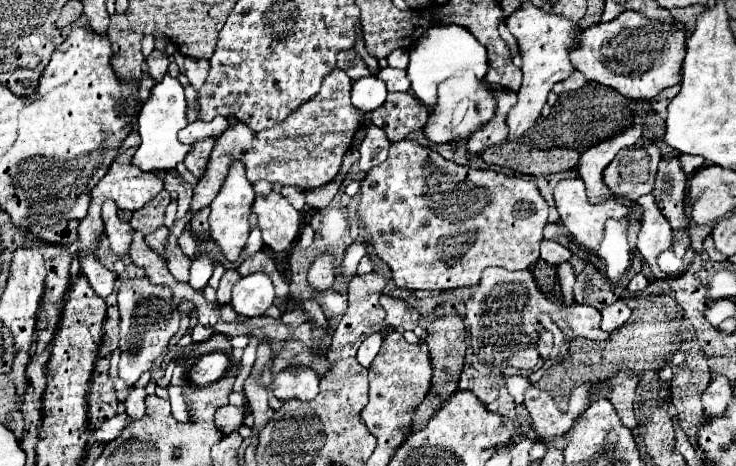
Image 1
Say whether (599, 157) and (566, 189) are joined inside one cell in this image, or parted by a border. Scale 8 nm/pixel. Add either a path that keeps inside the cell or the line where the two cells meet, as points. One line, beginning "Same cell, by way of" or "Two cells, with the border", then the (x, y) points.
Two cells, with the border (579, 177), (585, 182), (587, 194), (592, 203), (602, 202), (613, 197), (626, 207), (630, 207)

